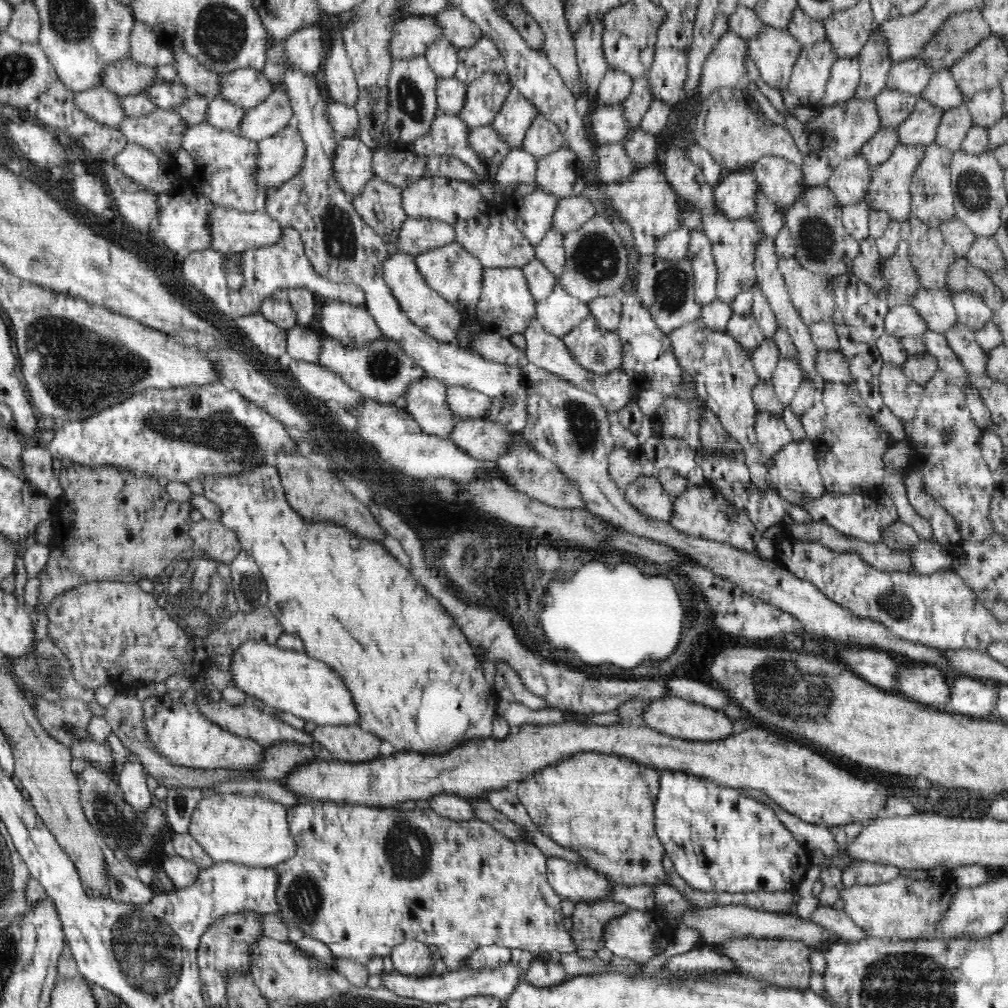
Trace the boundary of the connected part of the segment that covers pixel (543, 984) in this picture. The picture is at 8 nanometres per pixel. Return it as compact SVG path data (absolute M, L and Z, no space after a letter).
M537 954L530 963L530 968L522 972L522 978L536 988L550 988L558 986L570 976L566 973L557 955L540 959Z

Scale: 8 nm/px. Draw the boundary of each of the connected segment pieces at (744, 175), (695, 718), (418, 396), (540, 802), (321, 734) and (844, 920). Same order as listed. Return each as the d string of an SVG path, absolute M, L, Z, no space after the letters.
M752 168L732 171L714 186L714 207L730 220L752 218L756 214L758 189Z
M664 697L650 701L642 715L644 723L650 729L686 741L717 742L724 741L735 734L733 726L735 720L728 717L724 710L718 711L679 697Z
M422 377L406 391L406 410L426 434L450 439L456 417L447 405L447 385L437 378Z
M586 751L573 754L566 759L555 762L553 765L542 767L530 778L515 784L513 790L517 794L519 801L524 805L524 808L526 808L527 813L530 815L530 819L534 821L534 824L538 826L544 835L550 837L556 844L577 852L579 856L587 862L588 867L597 870L603 875L605 874L605 876L615 884L634 886L665 883L666 871L664 871L664 866L662 865L662 858L666 856L666 851L664 851L664 845L662 845L660 839L658 839L658 835L656 835L656 827L654 824L655 803L658 792L660 792L660 771L658 769L643 765L628 757Z
M359 724L317 726L312 735L330 751L336 761L364 763L378 759L380 756L379 748L382 740Z
M820 903L819 907L812 911L810 919L812 923L819 924L842 937L846 943L854 943L868 937L868 934L846 915L846 911L836 910L827 903Z

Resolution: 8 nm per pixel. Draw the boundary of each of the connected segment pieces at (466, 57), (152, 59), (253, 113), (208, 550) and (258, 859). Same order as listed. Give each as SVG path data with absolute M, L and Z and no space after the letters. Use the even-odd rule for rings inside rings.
M483 36L470 48L458 48L457 59L455 77L466 84L478 80L488 71L501 72L505 69L499 48L488 36Z
M135 21L130 37L129 58L136 64L151 68L174 66L175 60L170 47L159 42L158 35L147 24Z
M285 83L276 84L264 102L246 110L237 131L242 138L259 141L293 124L293 108L286 90Z
M201 519L193 522L188 533L194 540L197 551L227 565L230 565L242 549L236 533L218 520Z
M224 793L203 796L192 812L188 832L215 863L275 868L296 854L287 823L287 808L276 800L258 795Z

